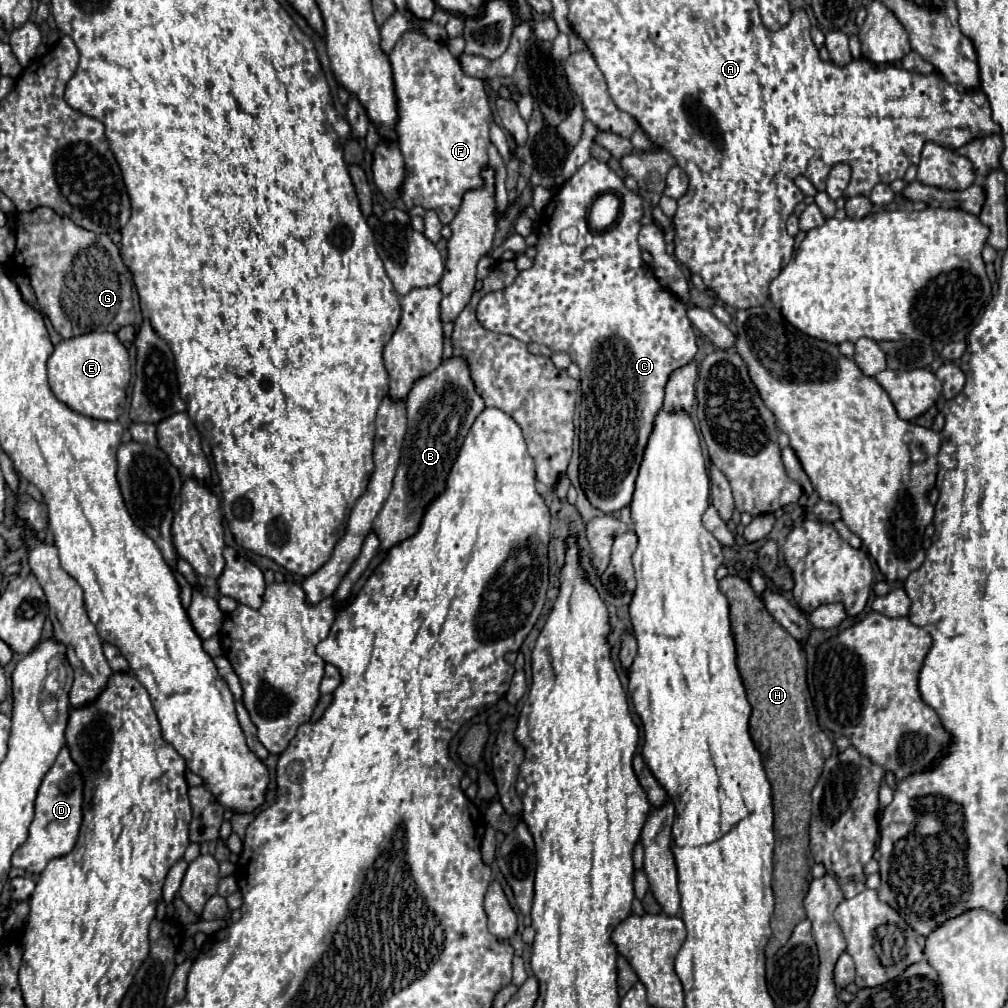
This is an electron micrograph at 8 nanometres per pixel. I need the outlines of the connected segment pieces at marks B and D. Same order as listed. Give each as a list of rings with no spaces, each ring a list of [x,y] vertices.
[[[452,357],[436,371],[414,383],[406,401],[408,431],[394,477],[394,487],[372,525],[382,553],[388,553],[394,545],[418,533],[428,505],[446,491],[446,477],[452,469],[452,463],[456,461],[458,451],[482,409],[484,399],[476,395],[468,367],[464,367],[464,359]]]
[[[64,747],[60,751],[56,763],[50,767],[46,777],[42,779],[38,797],[36,797],[36,815],[30,825],[28,839],[12,855],[12,867],[22,867],[28,873],[38,875],[44,871],[48,861],[68,855],[74,849],[78,831],[82,825],[82,791],[84,791],[84,781],[82,781],[80,767],[72,761],[68,747]]]

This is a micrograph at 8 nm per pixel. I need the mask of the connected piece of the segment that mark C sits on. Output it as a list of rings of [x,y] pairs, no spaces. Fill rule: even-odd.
[[[590,159],[586,161],[564,185],[562,189],[554,195],[554,199],[546,205],[546,209],[540,213],[538,217],[538,245],[536,245],[536,257],[534,257],[534,265],[526,271],[522,271],[516,281],[502,289],[502,291],[494,291],[494,293],[488,293],[480,299],[478,303],[478,309],[476,309],[476,315],[478,315],[478,321],[484,329],[488,331],[494,331],[494,333],[506,333],[506,335],[512,335],[516,337],[518,341],[522,343],[540,343],[540,345],[546,345],[548,349],[552,349],[554,353],[556,351],[564,351],[570,355],[572,363],[576,363],[580,367],[580,373],[582,373],[582,411],[580,411],[580,487],[582,491],[586,493],[586,499],[592,503],[592,507],[596,507],[598,511],[602,513],[614,513],[614,511],[620,511],[624,507],[630,505],[632,501],[632,493],[634,493],[634,481],[636,481],[636,475],[638,475],[638,469],[640,469],[640,463],[642,463],[642,455],[644,455],[644,449],[646,449],[646,443],[648,443],[648,437],[652,433],[652,427],[654,427],[654,419],[658,415],[658,411],[662,409],[662,401],[664,401],[664,385],[666,381],[670,379],[672,371],[688,365],[696,353],[698,353],[698,345],[696,345],[696,335],[694,335],[694,329],[686,317],[686,307],[684,303],[672,293],[668,291],[666,287],[662,287],[658,283],[658,279],[654,277],[652,269],[642,261],[640,257],[640,247],[638,247],[638,231],[640,231],[640,219],[642,219],[642,199],[638,197],[638,193],[630,191],[624,181],[602,161],[598,159]],[[602,193],[618,193],[622,197],[622,209],[620,209],[620,219],[616,223],[616,227],[610,227],[606,231],[592,231],[588,227],[588,219],[586,219],[586,211],[590,209],[592,201],[602,195]]]

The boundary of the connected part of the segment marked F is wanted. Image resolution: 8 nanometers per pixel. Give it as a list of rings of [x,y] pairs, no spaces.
[[[408,31],[404,33],[390,53],[394,69],[394,85],[398,97],[398,123],[396,143],[404,155],[406,179],[402,185],[402,201],[406,207],[420,205],[438,213],[442,225],[448,225],[460,209],[464,193],[484,185],[482,169],[488,167],[488,123],[490,101],[484,91],[484,81],[464,75],[458,59],[440,41],[430,41],[426,35]]]

